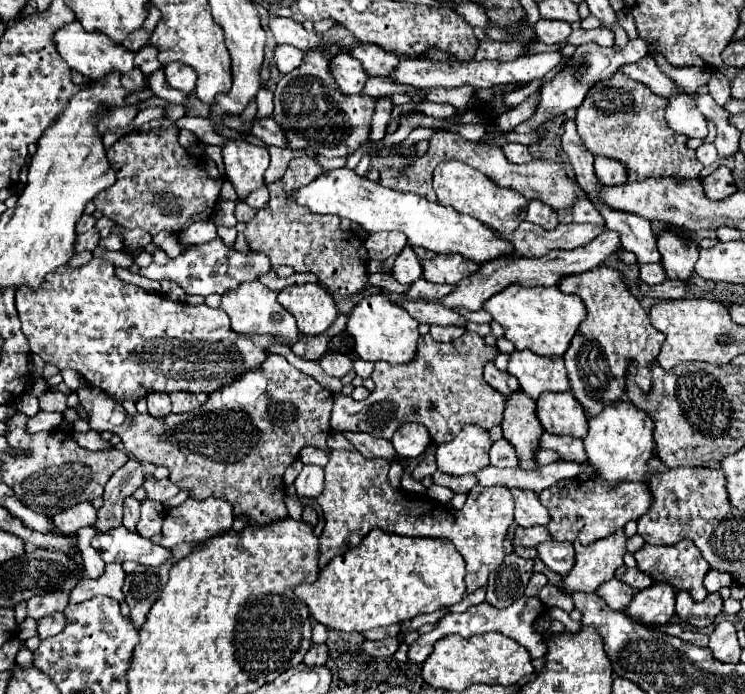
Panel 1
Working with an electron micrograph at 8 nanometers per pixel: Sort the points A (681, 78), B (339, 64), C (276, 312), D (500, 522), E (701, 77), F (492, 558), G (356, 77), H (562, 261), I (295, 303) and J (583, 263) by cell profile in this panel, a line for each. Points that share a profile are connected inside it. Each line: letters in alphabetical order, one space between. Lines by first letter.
A E
B G
C
D F
H J
I

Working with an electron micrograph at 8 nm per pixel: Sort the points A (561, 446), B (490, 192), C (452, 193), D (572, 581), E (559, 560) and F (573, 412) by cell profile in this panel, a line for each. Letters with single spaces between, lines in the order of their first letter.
A
B C
D
E
F

